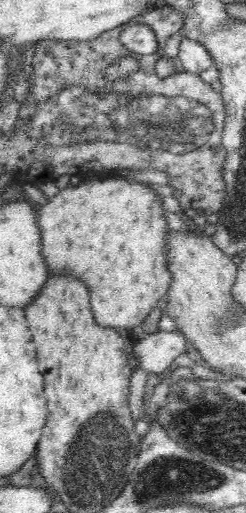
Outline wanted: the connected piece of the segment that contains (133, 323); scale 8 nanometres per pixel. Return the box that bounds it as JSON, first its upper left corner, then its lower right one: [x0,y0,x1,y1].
[37,173,172,331]

